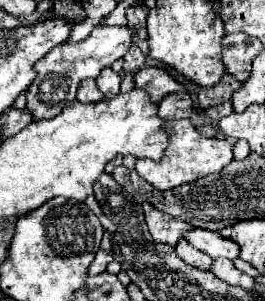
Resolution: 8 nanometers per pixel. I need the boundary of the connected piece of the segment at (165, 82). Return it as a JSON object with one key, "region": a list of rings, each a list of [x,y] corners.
{"region":[[[142,68],[134,76],[134,88],[142,88],[148,92],[150,102],[162,100],[162,96],[170,92],[182,92],[184,86],[178,84],[172,76],[168,76],[162,68]]]}

